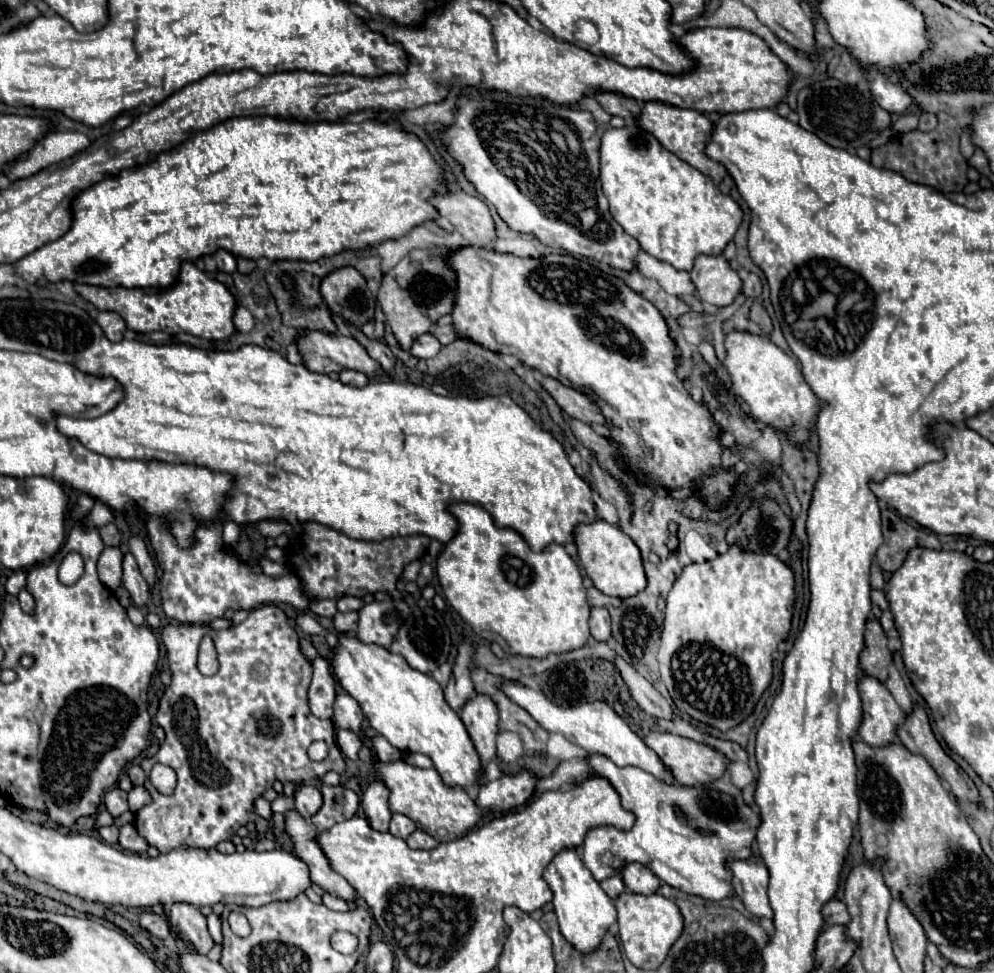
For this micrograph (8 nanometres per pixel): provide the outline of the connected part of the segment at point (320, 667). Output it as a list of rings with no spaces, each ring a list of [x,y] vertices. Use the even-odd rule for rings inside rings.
[[[318,656],[312,662],[314,668],[314,678],[308,690],[308,700],[310,700],[310,710],[318,718],[332,718],[334,714],[334,700],[336,700],[336,688],[338,682],[332,674],[330,660],[324,656]]]

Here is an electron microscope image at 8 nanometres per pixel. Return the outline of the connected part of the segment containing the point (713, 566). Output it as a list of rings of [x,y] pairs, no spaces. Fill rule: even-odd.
[[[730,544],[728,550],[724,554],[718,554],[712,562],[702,562],[702,564],[688,564],[682,574],[676,578],[668,600],[666,600],[666,618],[664,618],[664,630],[662,630],[662,644],[658,650],[658,662],[660,662],[660,674],[662,680],[676,704],[676,708],[684,714],[688,714],[692,720],[698,720],[702,724],[710,724],[716,726],[720,730],[730,730],[732,726],[740,724],[746,716],[752,714],[756,702],[760,700],[762,692],[768,688],[770,680],[772,680],[772,652],[776,650],[776,646],[788,636],[790,632],[790,620],[792,620],[792,608],[794,608],[794,574],[792,570],[778,558],[772,554],[754,554],[750,550],[746,550],[740,544]]]

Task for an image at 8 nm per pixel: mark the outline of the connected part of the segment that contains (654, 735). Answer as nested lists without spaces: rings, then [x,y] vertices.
[[[650,732],[644,738],[644,742],[662,758],[662,762],[672,772],[674,780],[678,784],[684,784],[684,786],[710,784],[710,782],[722,778],[722,774],[726,772],[726,768],[730,764],[730,760],[722,752],[718,752],[716,748],[706,746],[706,744],[700,744],[700,742],[694,742],[690,738],[682,738],[682,736],[670,734],[670,732]]]

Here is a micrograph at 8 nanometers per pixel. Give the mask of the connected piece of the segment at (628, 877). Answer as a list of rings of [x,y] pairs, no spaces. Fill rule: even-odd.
[[[632,862],[622,870],[622,880],[624,880],[626,888],[634,894],[650,896],[650,894],[658,892],[658,888],[660,888],[660,880],[652,874],[652,870],[638,862]]]

